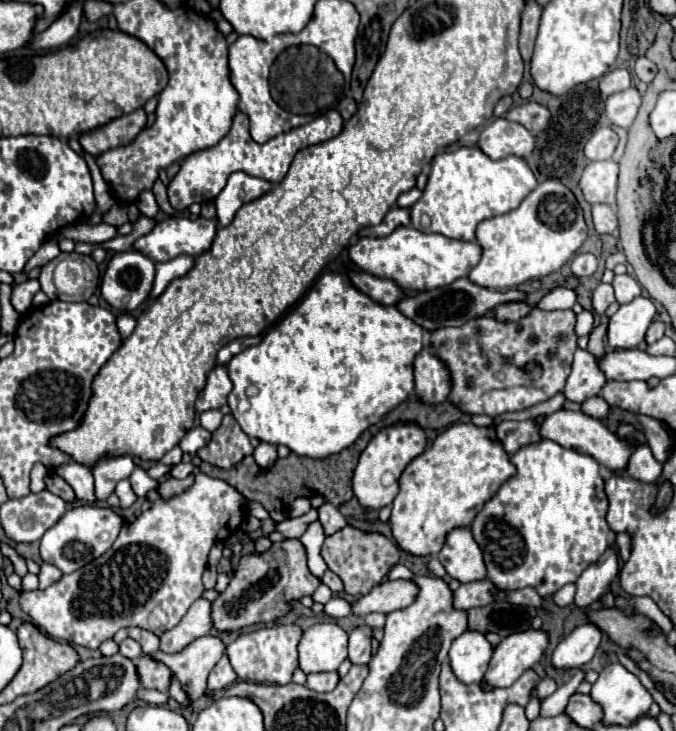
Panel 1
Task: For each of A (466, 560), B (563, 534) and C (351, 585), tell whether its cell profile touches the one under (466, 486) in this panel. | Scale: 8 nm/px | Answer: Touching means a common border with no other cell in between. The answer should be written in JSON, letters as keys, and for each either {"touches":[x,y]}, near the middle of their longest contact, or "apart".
{"A":{"touches":[448,533]},"B":{"touches":[497,490]},"C":{"touches":[397,546]}}

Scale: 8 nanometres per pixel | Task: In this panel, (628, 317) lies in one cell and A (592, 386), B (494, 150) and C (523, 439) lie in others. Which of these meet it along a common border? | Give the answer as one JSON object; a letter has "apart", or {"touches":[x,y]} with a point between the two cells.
{"A":"apart","B":"apart","C":"apart"}

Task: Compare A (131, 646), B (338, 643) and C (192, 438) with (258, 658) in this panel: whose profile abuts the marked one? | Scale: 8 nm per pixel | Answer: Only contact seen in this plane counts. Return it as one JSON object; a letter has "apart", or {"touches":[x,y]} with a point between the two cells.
{"A":"apart","B":{"touches":[297,649]},"C":"apart"}

